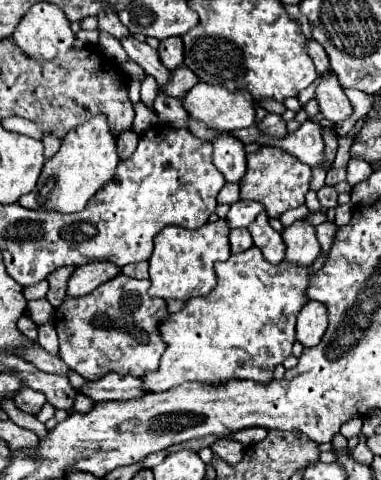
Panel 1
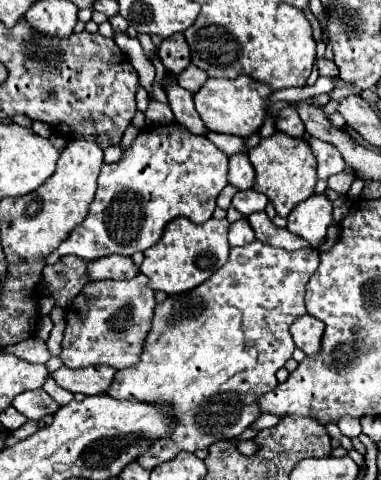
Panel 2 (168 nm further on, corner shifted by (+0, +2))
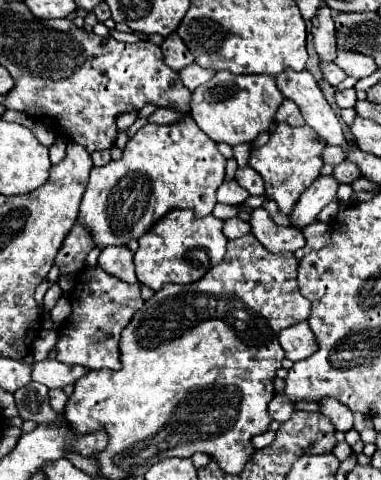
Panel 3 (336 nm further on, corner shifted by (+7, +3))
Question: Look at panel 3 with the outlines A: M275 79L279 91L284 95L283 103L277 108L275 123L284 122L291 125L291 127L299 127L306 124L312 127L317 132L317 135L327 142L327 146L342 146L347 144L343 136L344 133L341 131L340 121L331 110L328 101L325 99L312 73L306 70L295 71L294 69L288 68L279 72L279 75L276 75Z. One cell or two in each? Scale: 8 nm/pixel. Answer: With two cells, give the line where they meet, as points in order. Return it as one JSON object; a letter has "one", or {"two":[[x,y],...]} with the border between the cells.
{"A":{"two":[[284,98],[289,98],[299,108],[306,123]]}}

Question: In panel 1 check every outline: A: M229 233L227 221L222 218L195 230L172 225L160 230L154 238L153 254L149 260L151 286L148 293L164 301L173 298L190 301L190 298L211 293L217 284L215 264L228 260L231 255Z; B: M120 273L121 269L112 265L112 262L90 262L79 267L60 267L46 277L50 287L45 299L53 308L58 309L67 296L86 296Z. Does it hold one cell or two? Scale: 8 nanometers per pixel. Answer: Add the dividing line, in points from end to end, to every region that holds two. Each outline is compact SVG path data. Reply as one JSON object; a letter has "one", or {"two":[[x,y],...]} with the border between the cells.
{"A":"one","B":{"two":[[76,267],[67,279],[67,295]]}}

